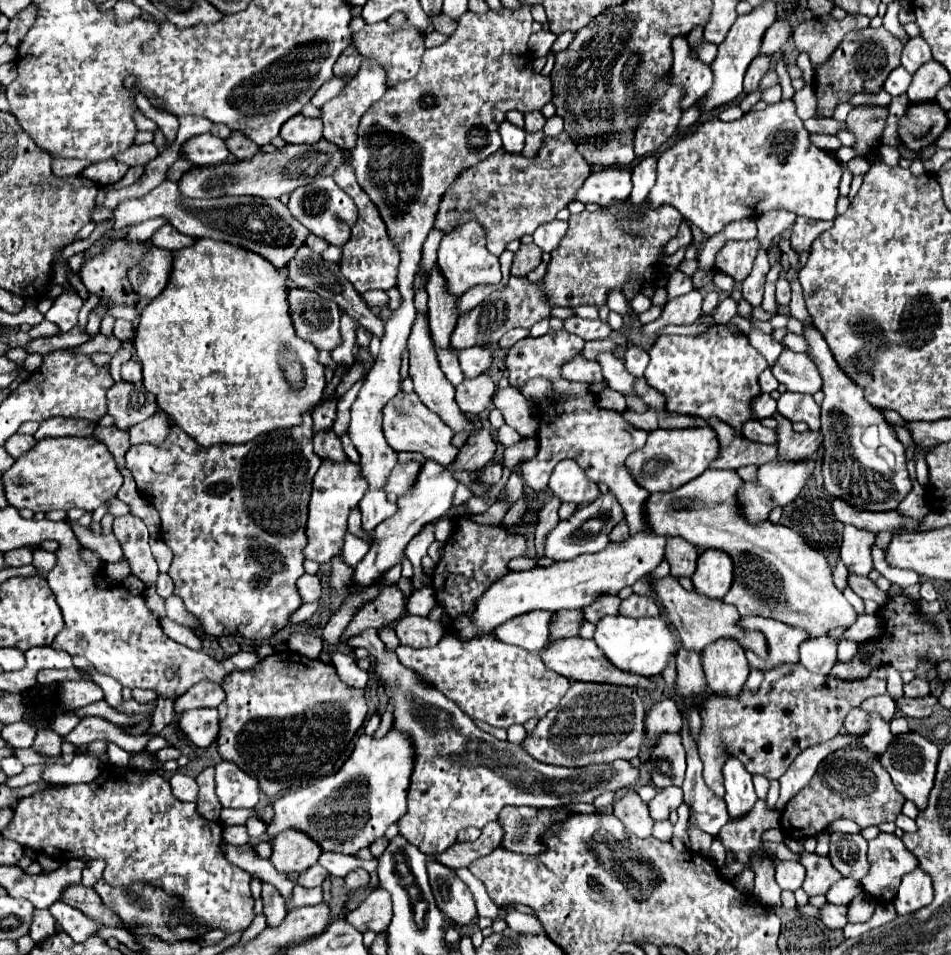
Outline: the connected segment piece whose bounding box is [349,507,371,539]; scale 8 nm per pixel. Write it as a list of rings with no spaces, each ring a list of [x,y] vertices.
[[[355,507],[351,511],[351,515],[349,515],[349,531],[355,533],[357,537],[361,537],[361,539],[371,539],[371,533],[367,533],[367,531],[361,529],[361,513],[359,513],[359,507]]]

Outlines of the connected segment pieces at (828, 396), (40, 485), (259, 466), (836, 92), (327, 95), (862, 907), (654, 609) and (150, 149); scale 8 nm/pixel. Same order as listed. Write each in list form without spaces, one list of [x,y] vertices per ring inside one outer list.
[[[805,327],[805,339],[811,347],[807,355],[823,377],[825,399],[821,403],[821,433],[825,437],[825,491],[863,511],[895,511],[913,489],[905,467],[905,447],[885,423],[879,409],[863,399],[863,389],[857,387],[835,363],[819,329]]]
[[[61,437],[41,439],[37,445],[23,453],[11,469],[3,473],[5,497],[15,509],[31,509],[33,513],[49,513],[53,509],[69,511],[73,507],[95,511],[105,501],[113,499],[123,483],[119,469],[107,447],[97,439]]]
[[[311,407],[309,411],[303,413],[303,423],[297,427],[289,427],[289,429],[279,429],[279,431],[271,431],[271,433],[263,433],[259,437],[255,437],[249,443],[243,445],[233,445],[233,443],[221,443],[215,447],[199,447],[199,443],[195,443],[195,439],[191,439],[185,431],[181,431],[181,427],[177,427],[173,421],[171,423],[171,431],[165,437],[163,443],[159,445],[151,445],[151,443],[143,443],[143,445],[133,445],[127,451],[127,469],[133,473],[137,487],[141,491],[141,495],[159,511],[161,517],[161,539],[171,547],[173,551],[173,563],[169,569],[169,577],[173,579],[175,585],[175,595],[179,595],[185,603],[185,609],[199,621],[199,627],[205,635],[211,637],[221,637],[221,635],[237,635],[237,637],[245,637],[249,641],[267,641],[271,639],[277,631],[281,631],[291,615],[301,607],[301,597],[297,591],[297,579],[305,573],[303,569],[303,547],[307,545],[307,507],[309,507],[309,497],[311,497],[311,489],[313,489],[313,475],[317,473],[319,465],[321,465],[321,457],[313,451],[313,413],[315,407]]]
[[[879,27],[879,29],[863,29],[863,31],[853,31],[849,33],[841,43],[839,47],[835,49],[835,53],[829,57],[827,63],[819,65],[815,69],[815,95],[817,95],[817,113],[815,117],[833,117],[833,111],[839,103],[847,103],[855,93],[879,93],[885,79],[889,77],[889,73],[901,65],[899,61],[899,55],[901,55],[901,49],[903,49],[903,43],[893,35],[889,33],[885,27]]]
[[[333,77],[331,81],[327,81],[327,83],[315,93],[315,97],[311,99],[311,103],[313,103],[315,107],[321,107],[321,105],[327,103],[329,99],[337,97],[337,95],[341,93],[343,85],[347,85],[347,79],[335,79],[335,77]]]
[[[859,893],[859,895],[853,899],[853,903],[849,905],[847,917],[849,917],[851,923],[865,923],[865,921],[871,919],[875,907],[877,907],[875,899],[867,899],[867,895]]]
[[[633,593],[629,599],[621,601],[619,613],[625,615],[625,617],[627,615],[629,617],[657,617],[659,615],[659,607],[657,607],[655,599]]]
[[[153,143],[133,145],[124,152],[120,152],[115,159],[127,164],[129,167],[145,165],[159,154]]]

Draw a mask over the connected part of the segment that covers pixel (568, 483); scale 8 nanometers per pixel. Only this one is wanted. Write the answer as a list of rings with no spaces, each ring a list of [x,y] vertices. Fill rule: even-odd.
[[[565,459],[555,467],[555,471],[549,479],[549,489],[561,501],[573,501],[579,507],[587,505],[599,497],[599,487],[571,459]]]

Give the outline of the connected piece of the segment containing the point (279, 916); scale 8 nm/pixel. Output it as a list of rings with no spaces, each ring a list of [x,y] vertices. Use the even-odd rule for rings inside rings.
[[[263,883],[261,899],[263,899],[263,913],[265,913],[265,919],[267,919],[267,925],[269,927],[277,927],[287,915],[285,901],[283,901],[281,893],[273,885]]]

